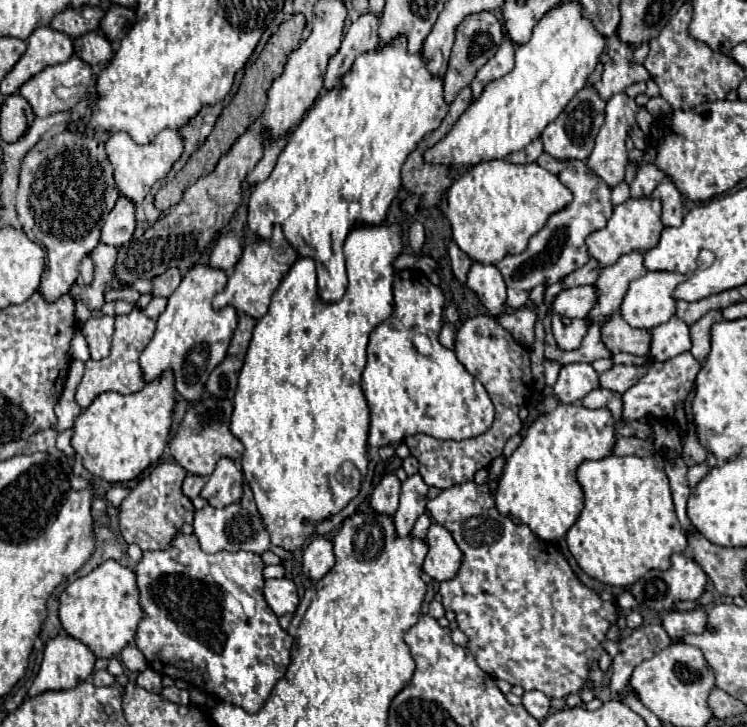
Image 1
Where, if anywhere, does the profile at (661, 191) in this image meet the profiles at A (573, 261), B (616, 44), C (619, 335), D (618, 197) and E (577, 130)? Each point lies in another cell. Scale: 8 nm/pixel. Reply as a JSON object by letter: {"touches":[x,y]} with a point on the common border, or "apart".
{"A":"apart","B":"apart","C":"apart","D":"apart","E":"apart"}

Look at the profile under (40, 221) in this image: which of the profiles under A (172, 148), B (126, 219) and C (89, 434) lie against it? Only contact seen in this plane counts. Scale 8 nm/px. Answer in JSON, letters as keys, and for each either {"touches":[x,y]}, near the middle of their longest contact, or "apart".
{"A":{"touches":[112,170]},"B":{"touches":[106,218]},"C":"apart"}

